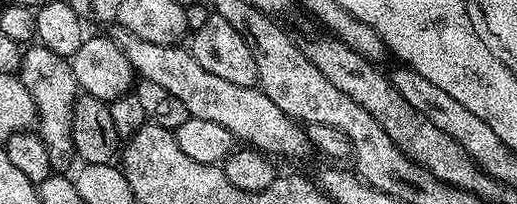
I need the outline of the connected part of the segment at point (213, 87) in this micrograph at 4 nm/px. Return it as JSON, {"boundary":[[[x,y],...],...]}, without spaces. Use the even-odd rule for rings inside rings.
{"boundary":[[[118,23],[112,24],[110,29],[111,40],[121,47],[121,51],[125,51],[125,59],[129,59],[136,74],[144,81],[167,88],[177,99],[181,99],[181,103],[185,103],[185,111],[189,111],[191,117],[221,123],[221,127],[234,134],[240,142],[269,155],[285,153],[291,157],[308,152],[306,132],[292,117],[287,117],[285,111],[281,111],[281,107],[277,107],[277,103],[273,103],[273,99],[269,99],[262,89],[255,85],[237,87],[237,83],[229,83],[213,75],[213,71],[205,71],[190,48],[148,43],[128,29],[122,29]]]}

